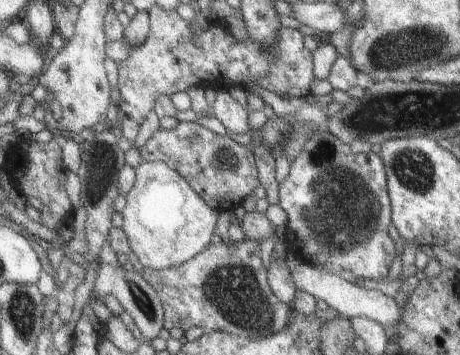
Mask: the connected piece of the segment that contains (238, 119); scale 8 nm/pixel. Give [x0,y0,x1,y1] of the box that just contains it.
[209,90,248,132]

